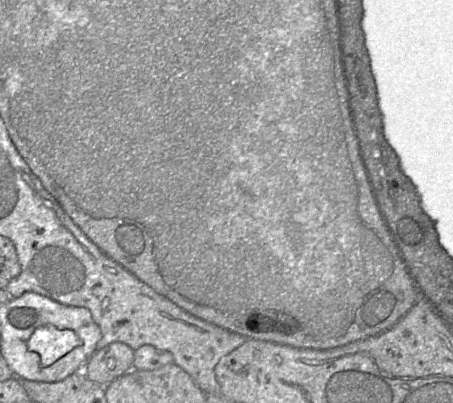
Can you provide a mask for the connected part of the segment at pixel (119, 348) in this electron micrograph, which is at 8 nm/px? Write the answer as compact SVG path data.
M114 342L95 353L82 372L93 382L106 386L133 370L134 350L121 342Z

